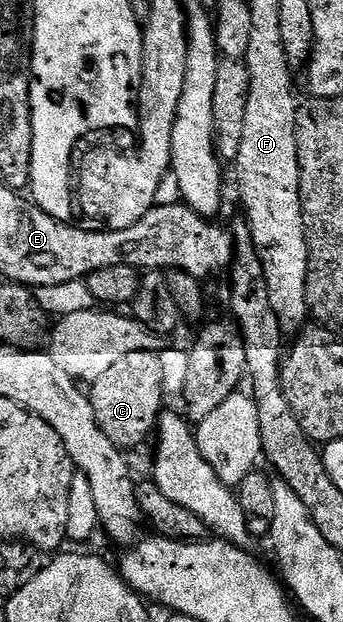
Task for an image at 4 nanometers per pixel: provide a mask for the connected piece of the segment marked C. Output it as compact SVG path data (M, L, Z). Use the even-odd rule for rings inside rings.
M156 350L136 351L119 357L98 379L92 380L88 388L89 404L95 413L99 429L103 429L107 441L122 449L137 447L145 438L154 434L161 418L163 404L167 399L163 389L162 372Z

